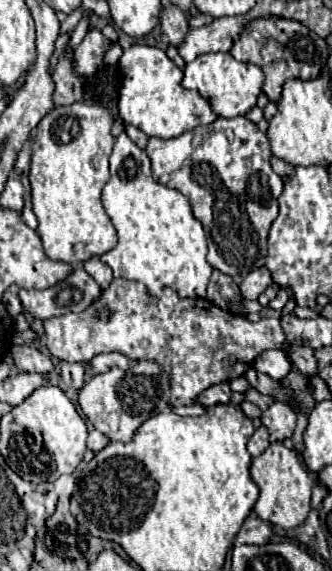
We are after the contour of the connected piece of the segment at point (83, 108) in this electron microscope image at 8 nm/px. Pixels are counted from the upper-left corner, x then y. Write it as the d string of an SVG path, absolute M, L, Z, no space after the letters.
M85 102L53 108L37 126L33 138L29 182L31 182L33 212L39 220L37 234L43 236L43 248L51 260L77 264L89 260L91 256L101 256L117 244L115 226L101 204L101 190L109 178L109 156L115 144L115 138L111 133L112 126L113 116L109 114L107 108Z

